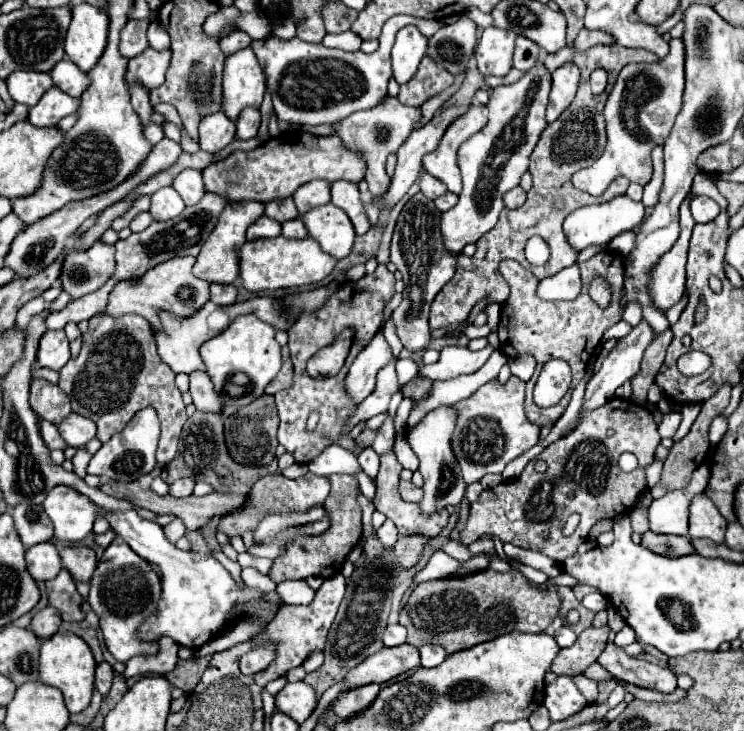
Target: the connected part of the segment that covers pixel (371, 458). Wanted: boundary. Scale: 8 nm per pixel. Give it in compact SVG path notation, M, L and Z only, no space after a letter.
M368 446L368 448L364 448L364 450L362 450L362 454L360 454L358 462L360 462L362 470L364 470L368 476L376 478L376 474L378 474L378 466L380 466L380 460L378 460L378 454L374 452L374 448L372 448L372 446Z

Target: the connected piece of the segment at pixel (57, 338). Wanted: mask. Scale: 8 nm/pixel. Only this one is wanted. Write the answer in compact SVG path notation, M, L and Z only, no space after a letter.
M48 330L38 348L38 366L60 370L70 360L70 346L64 330Z

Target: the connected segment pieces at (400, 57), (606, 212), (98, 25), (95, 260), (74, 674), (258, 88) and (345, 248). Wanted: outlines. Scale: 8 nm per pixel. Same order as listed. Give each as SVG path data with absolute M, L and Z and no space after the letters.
M406 26L396 34L396 44L392 48L392 76L398 84L408 82L426 54L428 40L414 26Z
M622 194L622 196L616 196L614 200L610 200L606 204L584 206L584 208L568 214L564 220L564 234L566 234L572 248L584 250L592 244L604 244L622 232L634 230L638 224L642 224L644 214L646 214L646 208L642 202L634 202L626 194Z
M90 4L72 6L72 24L66 34L66 56L84 72L98 64L108 44L110 16Z
M100 240L86 252L68 254L62 270L62 286L72 298L98 290L114 274L114 246Z
M56 632L50 640L42 642L40 648L40 680L48 686L58 688L64 694L64 702L70 714L82 712L92 698L96 662L88 644L72 632Z
M248 46L226 58L224 64L224 114L230 120L236 120L246 106L260 108L266 80L264 72L254 56L254 50Z
M332 202L308 210L300 216L310 238L314 238L322 250L337 260L345 258L354 244L354 228L350 218Z

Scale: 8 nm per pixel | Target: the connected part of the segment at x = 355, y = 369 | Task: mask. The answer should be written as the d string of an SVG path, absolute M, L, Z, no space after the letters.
M378 332L374 336L374 340L356 356L356 360L352 362L352 366L346 374L346 380L344 380L344 388L356 406L366 396L370 396L370 392L376 386L378 370L384 368L390 360L392 360L392 350L386 344L384 334Z

